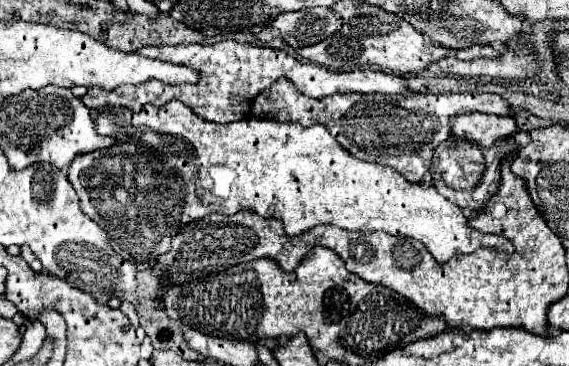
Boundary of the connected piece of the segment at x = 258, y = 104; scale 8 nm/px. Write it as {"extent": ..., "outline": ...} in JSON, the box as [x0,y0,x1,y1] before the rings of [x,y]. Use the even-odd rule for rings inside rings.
{"extent":[252,78,514,182],"outline":[[[278,78],[264,94],[258,94],[252,106],[256,118],[278,122],[298,122],[302,126],[324,124],[330,134],[356,158],[374,164],[392,166],[410,182],[420,182],[430,170],[434,150],[450,138],[448,118],[454,114],[482,112],[494,116],[514,116],[512,106],[498,94],[462,92],[462,94],[334,94],[326,98],[308,98],[288,82]]]}

